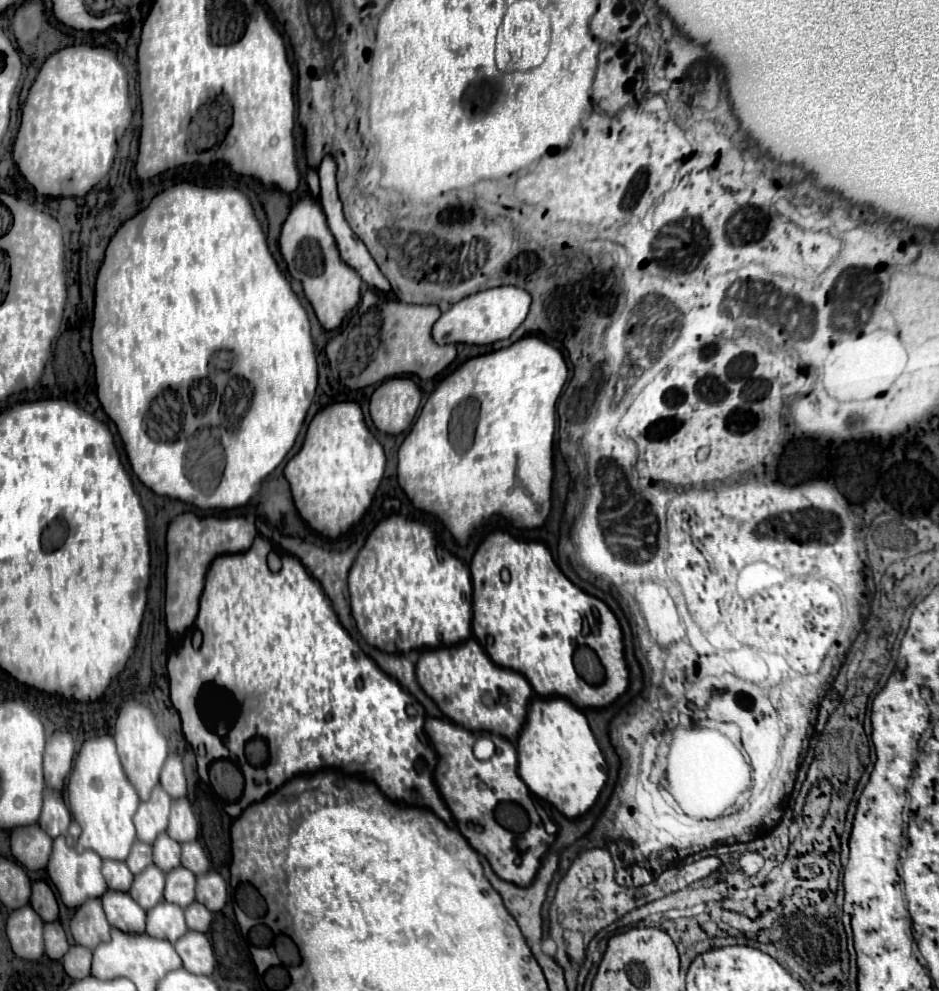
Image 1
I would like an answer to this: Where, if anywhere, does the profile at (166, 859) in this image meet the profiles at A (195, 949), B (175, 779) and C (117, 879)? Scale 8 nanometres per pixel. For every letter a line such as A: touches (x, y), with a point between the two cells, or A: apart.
A: apart
B: apart
C: apart

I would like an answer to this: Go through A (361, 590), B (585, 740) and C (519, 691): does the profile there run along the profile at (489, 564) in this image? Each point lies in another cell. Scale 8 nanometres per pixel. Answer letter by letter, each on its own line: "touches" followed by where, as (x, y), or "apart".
A: touches (472, 600)
B: touches (560, 697)
C: touches (503, 666)

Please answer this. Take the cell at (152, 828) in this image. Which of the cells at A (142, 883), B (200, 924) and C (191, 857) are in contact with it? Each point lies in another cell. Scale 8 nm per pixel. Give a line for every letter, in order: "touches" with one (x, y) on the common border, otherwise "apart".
A: apart
B: apart
C: apart

